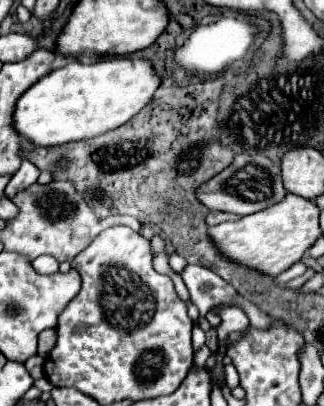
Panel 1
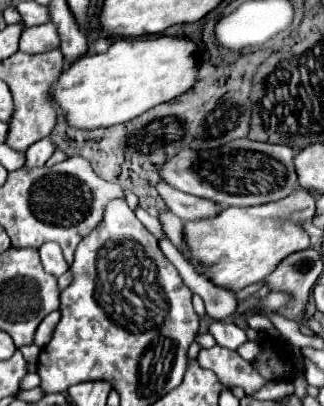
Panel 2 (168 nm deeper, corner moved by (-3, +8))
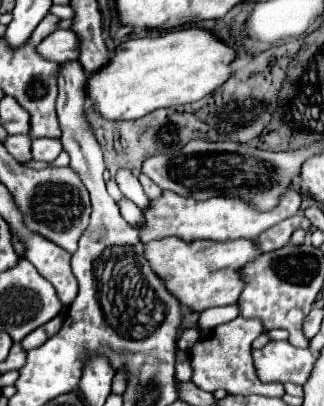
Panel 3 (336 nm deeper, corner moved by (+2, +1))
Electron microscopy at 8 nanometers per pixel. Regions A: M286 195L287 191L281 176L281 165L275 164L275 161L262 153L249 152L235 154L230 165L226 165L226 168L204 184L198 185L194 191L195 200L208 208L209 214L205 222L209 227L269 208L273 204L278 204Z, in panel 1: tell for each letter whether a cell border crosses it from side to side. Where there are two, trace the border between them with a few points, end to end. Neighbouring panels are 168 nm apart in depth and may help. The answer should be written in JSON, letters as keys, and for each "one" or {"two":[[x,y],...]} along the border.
{"A":{"two":[[209,211],[226,211],[234,213],[238,217]]}}

